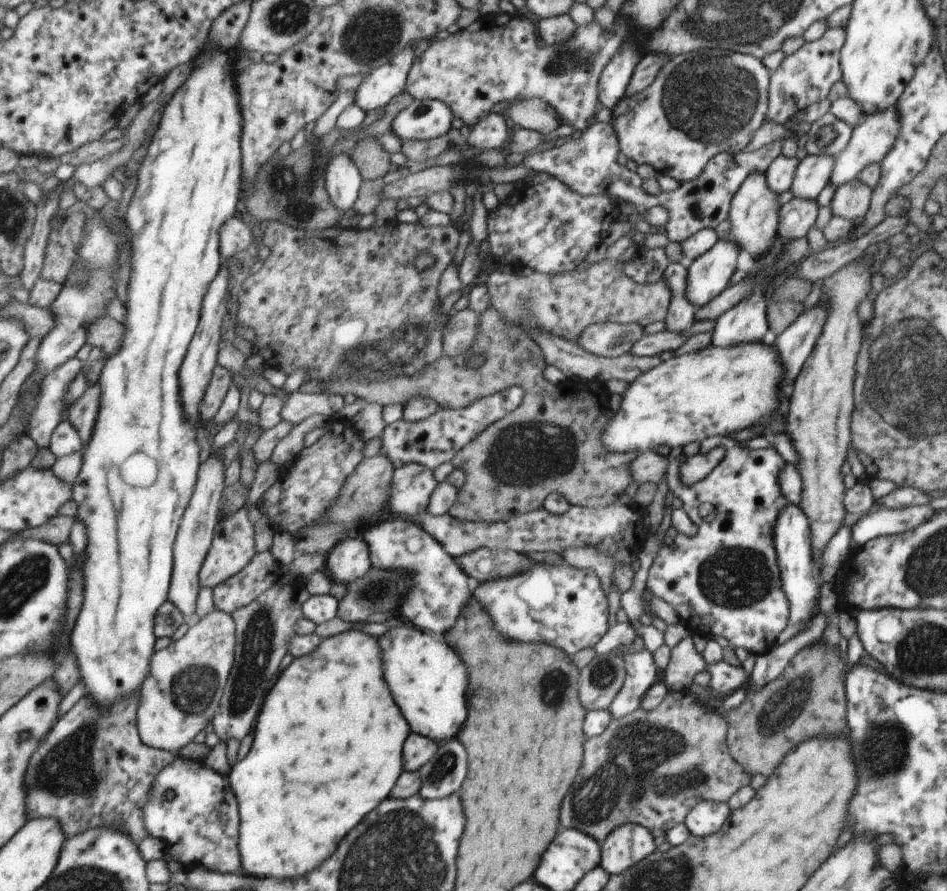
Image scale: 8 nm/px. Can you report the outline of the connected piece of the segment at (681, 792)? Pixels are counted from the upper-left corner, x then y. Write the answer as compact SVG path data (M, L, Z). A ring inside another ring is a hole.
M670 689L664 702L658 708L648 712L640 706L634 712L622 716L622 718L612 719L608 728L600 736L590 738L590 744L586 744L586 768L582 768L582 776L578 776L578 784L574 784L574 792L570 792L570 796L566 796L566 804L562 804L562 826L589 833L599 842L608 838L618 827L628 823L636 823L646 828L661 829L667 832L675 826L682 825L688 818L689 811L692 811L698 803L705 803L707 800L727 803L742 787L750 785L751 775L746 774L746 768L743 768L742 764L738 764L738 756L734 758L730 754L729 721L726 718L720 718L714 712L704 710L698 704L694 704L694 698L698 700L692 692L688 694L680 690Z

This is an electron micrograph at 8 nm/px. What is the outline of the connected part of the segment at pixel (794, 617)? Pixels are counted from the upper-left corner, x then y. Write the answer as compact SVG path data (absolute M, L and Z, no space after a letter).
M786 504L778 515L776 524L776 549L777 558L780 562L781 580L786 596L789 598L789 624L781 633L780 641L790 640L804 628L810 618L814 616L818 598L820 598L820 572L812 558L812 546L810 546L810 526L806 514L795 504Z

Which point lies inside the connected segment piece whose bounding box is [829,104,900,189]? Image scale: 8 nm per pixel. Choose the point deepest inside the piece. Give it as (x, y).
(872, 139)

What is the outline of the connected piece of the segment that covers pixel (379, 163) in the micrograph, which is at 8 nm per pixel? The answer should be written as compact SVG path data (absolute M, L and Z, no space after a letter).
M367 136L357 142L352 154L364 181L383 178L390 168L390 154L376 140L378 136Z

